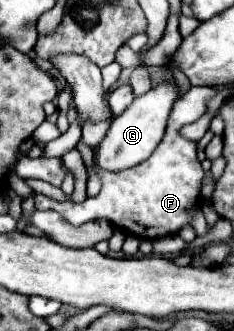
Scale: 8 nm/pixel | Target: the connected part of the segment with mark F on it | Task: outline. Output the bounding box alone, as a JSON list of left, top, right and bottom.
[35,87,217,239]

